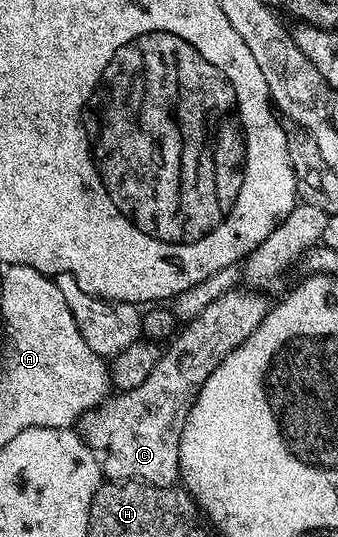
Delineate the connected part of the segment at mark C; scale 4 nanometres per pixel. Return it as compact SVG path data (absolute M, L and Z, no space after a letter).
M232 290L226 292L217 302L209 302L197 318L186 321L181 331L166 345L163 356L157 362L157 367L137 390L119 392L103 401L99 407L89 410L79 420L77 431L83 437L83 441L91 447L91 453L97 458L104 477L111 482L122 482L124 480L138 480L144 484L153 484L157 488L166 488L174 485L180 479L179 474L179 443L185 422L189 418L189 410L201 390L201 386L217 370L217 366L267 316L269 311L269 300L259 290Z

